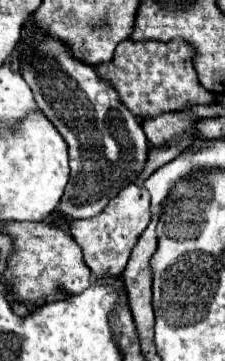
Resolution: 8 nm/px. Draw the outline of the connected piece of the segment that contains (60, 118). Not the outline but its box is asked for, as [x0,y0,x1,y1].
[17,16,149,220]

